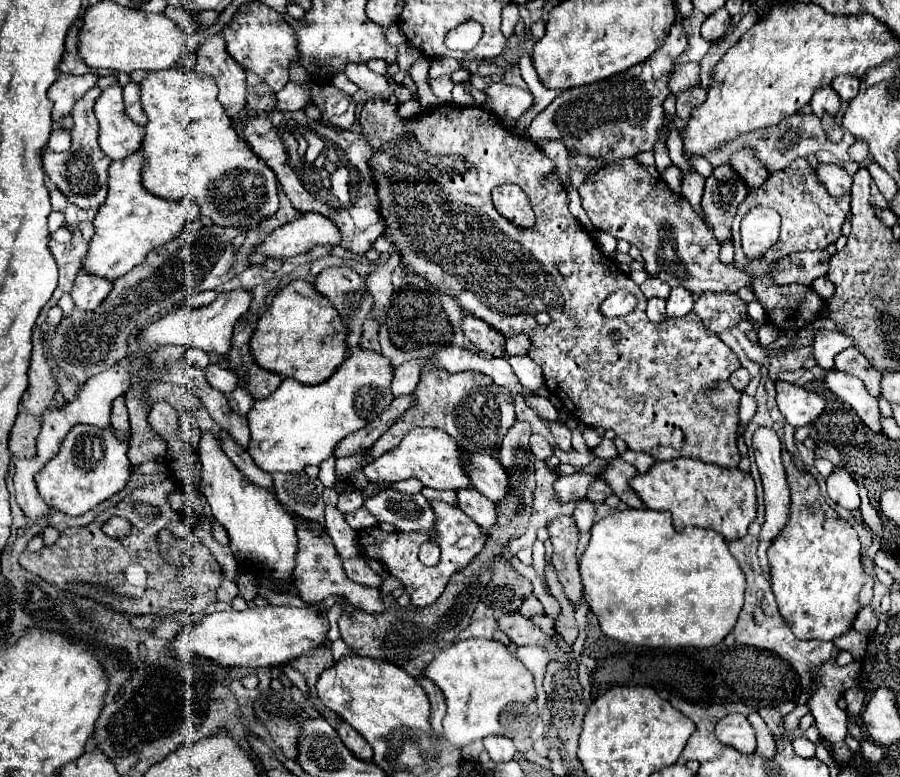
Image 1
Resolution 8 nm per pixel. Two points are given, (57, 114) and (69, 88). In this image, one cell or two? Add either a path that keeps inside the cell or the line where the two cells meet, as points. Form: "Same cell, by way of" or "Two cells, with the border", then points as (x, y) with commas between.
Same cell, by way of (63, 101)

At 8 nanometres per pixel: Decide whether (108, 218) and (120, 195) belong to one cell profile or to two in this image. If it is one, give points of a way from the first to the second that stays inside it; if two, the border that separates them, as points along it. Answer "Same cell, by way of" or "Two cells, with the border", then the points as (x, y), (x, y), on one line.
Same cell, by way of (121, 210)

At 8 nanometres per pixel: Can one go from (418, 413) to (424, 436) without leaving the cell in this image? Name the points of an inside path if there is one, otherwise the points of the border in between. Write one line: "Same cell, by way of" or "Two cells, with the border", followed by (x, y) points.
Two cells, with the border (375, 460), (389, 450), (394, 449), (394, 447), (397, 447), (404, 438), (404, 435), (416, 427), (442, 429), (450, 437), (456, 439), (462, 450)

